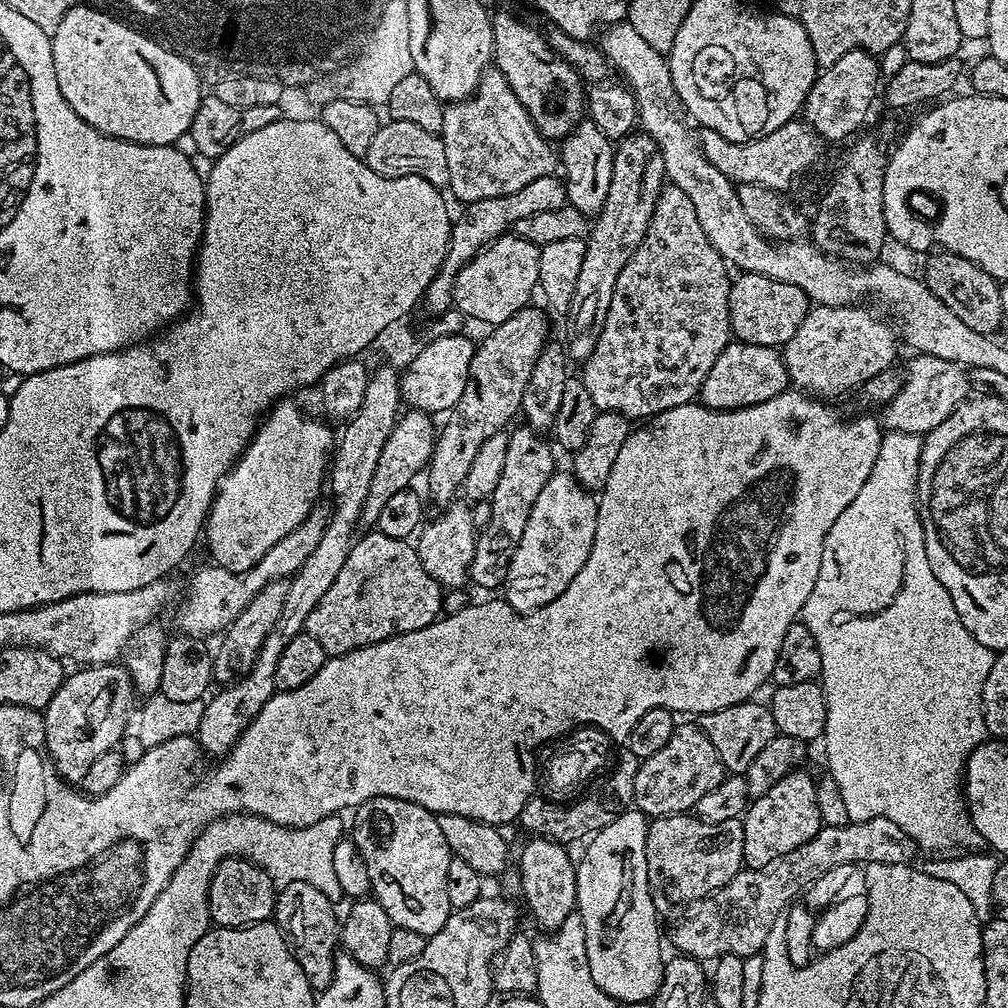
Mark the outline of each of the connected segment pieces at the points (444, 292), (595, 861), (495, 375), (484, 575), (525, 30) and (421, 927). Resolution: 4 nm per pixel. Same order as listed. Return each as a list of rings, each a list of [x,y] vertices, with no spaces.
[[[559,175],[534,178],[530,186],[522,186],[522,190],[514,190],[514,194],[502,194],[498,198],[482,198],[473,204],[464,204],[464,213],[458,215],[452,222],[452,233],[446,250],[446,258],[442,266],[437,270],[436,277],[430,282],[430,286],[424,291],[423,307],[428,307],[432,314],[449,311],[453,307],[452,291],[456,275],[483,248],[505,234],[511,233],[522,218],[534,218],[534,214],[542,214],[546,210],[558,210],[563,204],[568,203],[568,190]]]
[[[623,812],[610,822],[610,826],[587,841],[588,849],[576,864],[576,912],[582,918],[582,926],[586,926],[586,958],[590,962],[590,974],[607,996],[624,1006],[630,1002],[648,1002],[655,997],[666,963],[665,957],[660,957],[660,924],[656,921],[656,904],[648,885],[650,865],[646,858],[646,834],[649,823],[649,817],[643,812]]]
[[[535,306],[518,310],[514,318],[506,318],[506,322],[495,325],[489,332],[492,333],[484,341],[476,344],[466,390],[462,390],[462,398],[452,407],[448,425],[439,429],[432,459],[428,462],[428,492],[439,506],[447,506],[457,499],[482,442],[505,431],[518,416],[526,382],[530,382],[530,370],[534,370],[538,354],[542,354],[550,339],[548,320]]]
[[[527,426],[515,428],[511,429],[508,438],[502,478],[498,478],[498,486],[494,486],[494,494],[490,497],[492,513],[488,516],[488,529],[479,533],[472,563],[470,580],[480,588],[503,589],[510,570],[510,558],[514,558],[514,550],[518,550],[518,542],[522,542],[522,530],[526,530],[526,518],[530,518],[530,510],[534,510],[534,502],[538,494],[542,494],[542,486],[546,486],[558,468],[556,456],[552,453],[553,445],[548,445],[541,433],[533,432]]]
[[[512,12],[491,13],[494,66],[526,106],[526,112],[544,139],[563,141],[586,116],[586,81],[552,49],[549,37],[523,24]]]
[[[389,796],[370,798],[355,809],[350,839],[356,843],[366,862],[366,870],[372,883],[371,895],[386,910],[393,925],[406,930],[418,930],[418,934],[430,937],[438,934],[446,926],[446,918],[453,908],[446,894],[446,869],[454,859],[450,846],[442,834],[437,813],[426,810],[414,802],[406,802]]]

